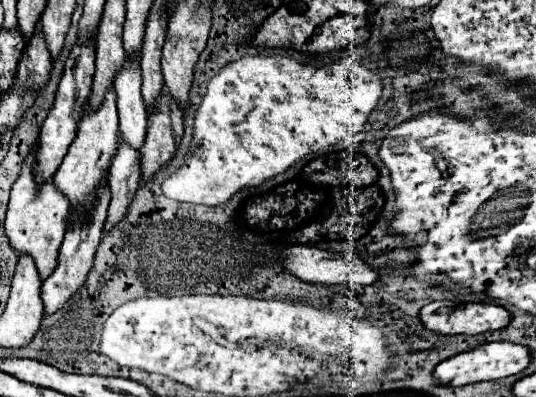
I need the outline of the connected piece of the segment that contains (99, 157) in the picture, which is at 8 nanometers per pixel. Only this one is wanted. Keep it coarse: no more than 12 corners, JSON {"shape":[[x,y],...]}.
{"shape":[[115,91],[85,109],[53,175],[71,209],[107,181],[119,143]]}

